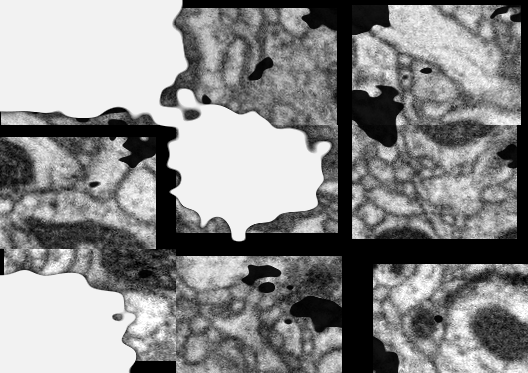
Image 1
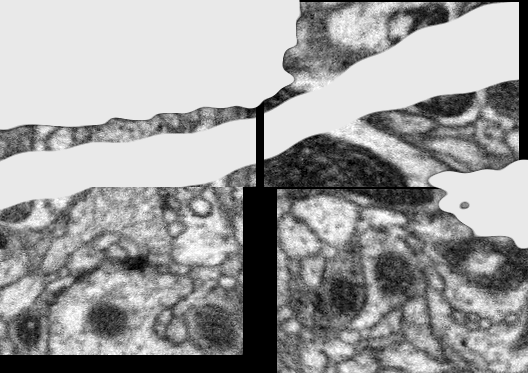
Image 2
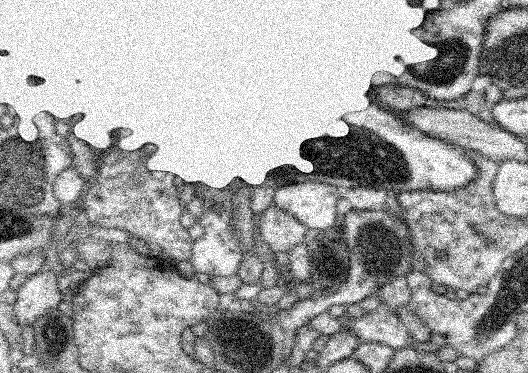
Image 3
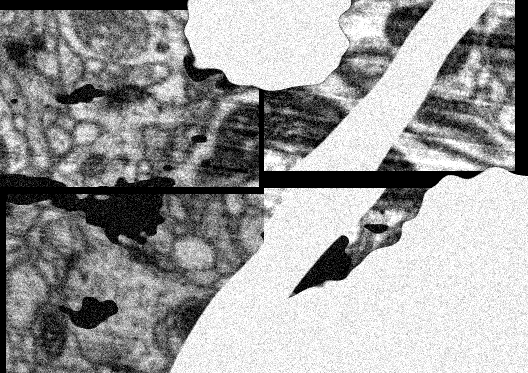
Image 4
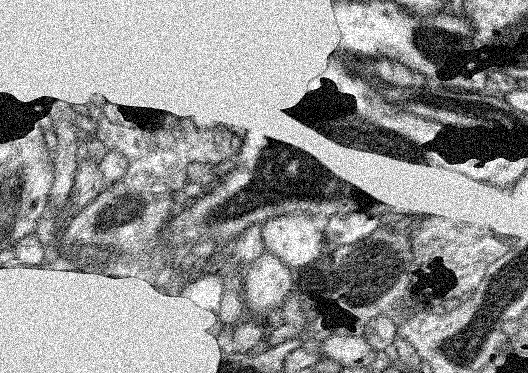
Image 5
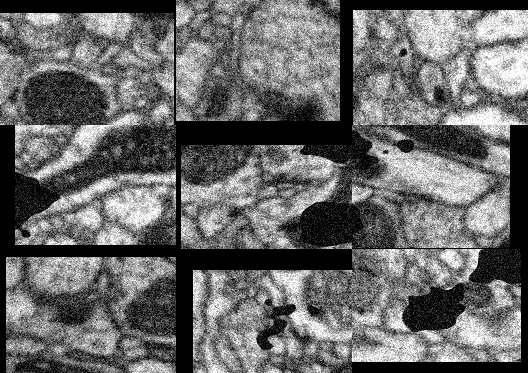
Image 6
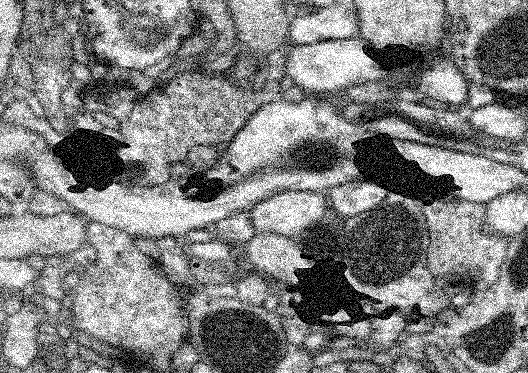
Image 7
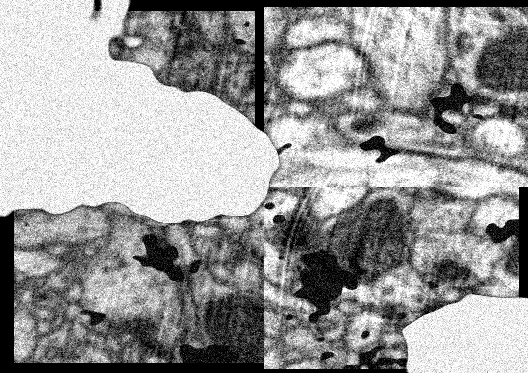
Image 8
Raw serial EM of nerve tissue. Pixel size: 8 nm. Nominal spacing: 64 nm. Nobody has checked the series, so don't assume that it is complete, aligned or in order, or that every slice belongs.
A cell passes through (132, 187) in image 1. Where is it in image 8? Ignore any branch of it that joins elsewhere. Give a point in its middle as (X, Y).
(497, 217)

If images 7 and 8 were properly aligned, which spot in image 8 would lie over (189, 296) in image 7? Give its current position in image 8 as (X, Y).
(194, 279)

